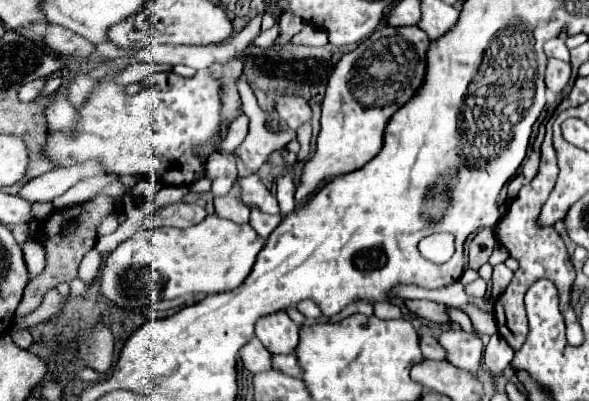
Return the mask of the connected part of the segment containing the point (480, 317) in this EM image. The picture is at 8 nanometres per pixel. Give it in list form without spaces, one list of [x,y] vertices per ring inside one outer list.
[[[460,305],[458,311],[466,313],[474,325],[474,329],[480,333],[480,335],[494,335],[498,329],[496,329],[496,319],[492,313],[486,313],[474,305]]]

